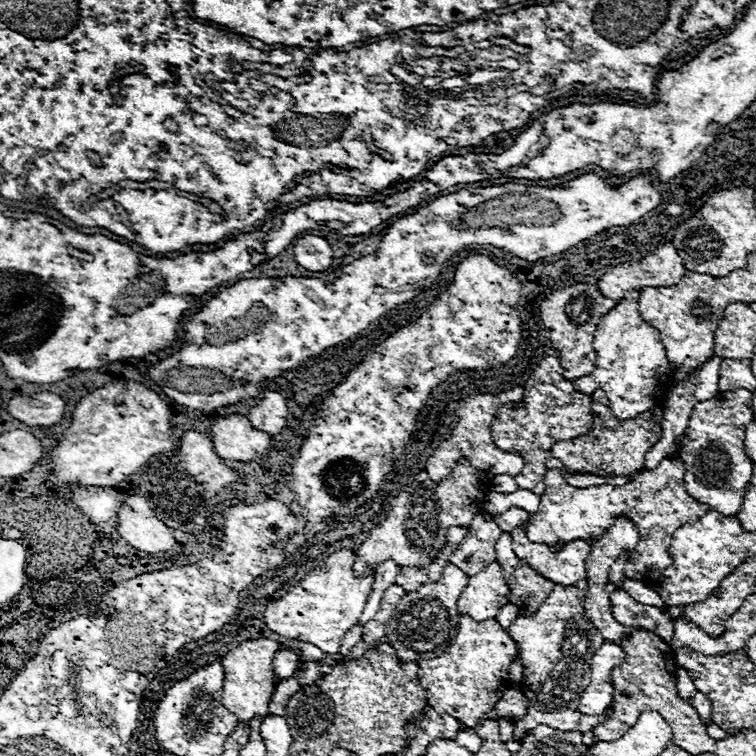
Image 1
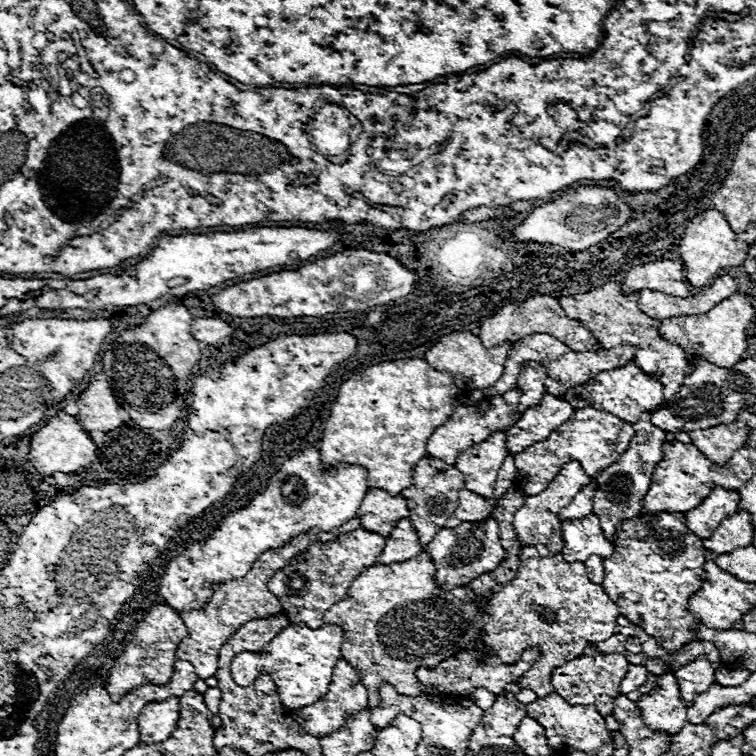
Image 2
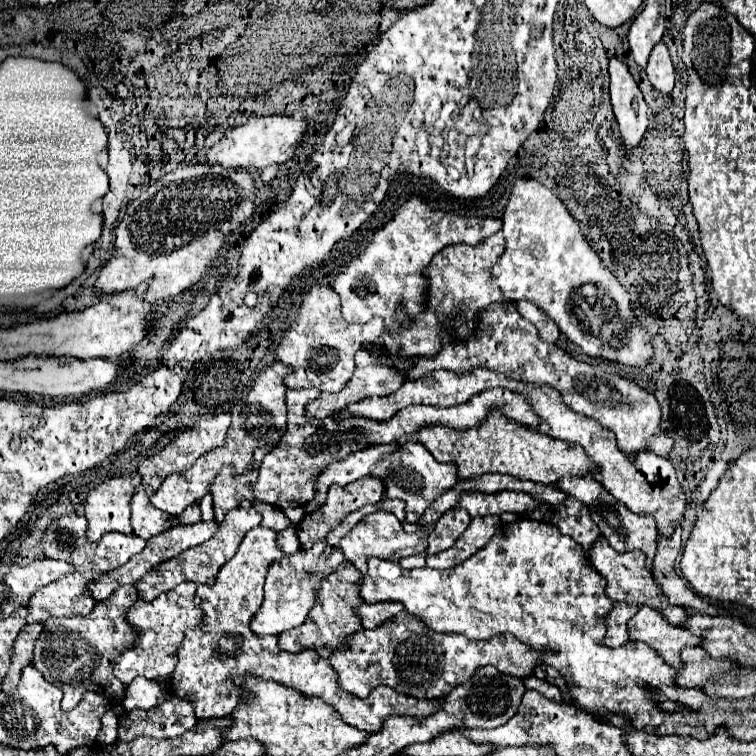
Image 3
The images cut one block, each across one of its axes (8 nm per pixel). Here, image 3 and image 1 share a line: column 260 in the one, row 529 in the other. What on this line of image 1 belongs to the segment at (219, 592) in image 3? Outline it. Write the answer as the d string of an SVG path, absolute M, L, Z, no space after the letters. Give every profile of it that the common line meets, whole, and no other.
M664 458L656 470L644 470L636 474L630 484L624 486L592 486L592 488L572 488L562 482L556 488L548 488L536 512L530 514L526 524L526 536L532 542L544 542L548 546L556 542L568 544L572 538L592 540L612 524L612 518L620 514L632 518L636 522L640 540L638 546L624 570L630 580L652 580L656 574L666 570L672 564L672 554L668 552L668 544L672 542L674 532L686 522L698 522L710 508L700 504L686 492L684 486L684 464L680 458Z

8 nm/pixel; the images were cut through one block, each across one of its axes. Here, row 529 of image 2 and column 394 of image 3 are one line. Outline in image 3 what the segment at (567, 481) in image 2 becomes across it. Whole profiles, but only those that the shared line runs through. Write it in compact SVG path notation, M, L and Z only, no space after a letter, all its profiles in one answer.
M378 510L374 514L364 516L342 540L340 540L340 548L344 552L344 556L364 574L368 570L368 558L376 556L382 560L400 560L404 556L412 556L412 554L424 554L426 544L428 544L428 534L424 530L418 530L414 534L404 532L402 522L392 514L392 512L384 512Z

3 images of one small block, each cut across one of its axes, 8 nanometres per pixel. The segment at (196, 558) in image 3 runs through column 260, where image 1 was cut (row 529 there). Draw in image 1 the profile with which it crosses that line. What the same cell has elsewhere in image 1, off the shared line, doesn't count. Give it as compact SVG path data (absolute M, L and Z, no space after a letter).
M520 527L515 528L510 535L514 552L554 584L572 586L578 580L586 578L584 562L590 554L590 545L586 541L578 538L572 540L562 552L550 552L546 544L530 542Z

